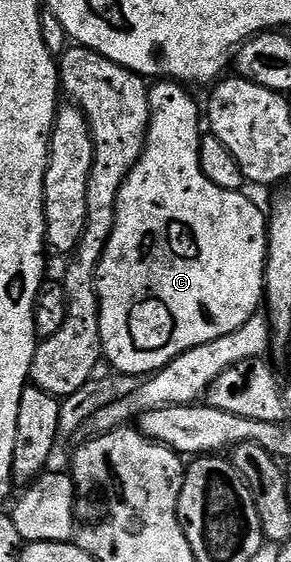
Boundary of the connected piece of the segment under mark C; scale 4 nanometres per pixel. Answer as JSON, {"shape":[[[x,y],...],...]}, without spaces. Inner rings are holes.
{"shape":[[[159,79],[150,86],[149,89],[149,103],[151,104],[151,122],[147,128],[147,142],[143,148],[143,154],[140,155],[135,166],[129,171],[129,175],[125,179],[125,183],[121,187],[121,191],[117,195],[117,203],[115,204],[115,226],[109,235],[109,243],[105,247],[105,251],[99,260],[99,266],[95,269],[95,290],[99,296],[99,326],[101,327],[101,343],[103,344],[103,357],[106,360],[111,360],[110,368],[117,373],[127,373],[131,377],[142,378],[144,375],[150,375],[164,369],[173,359],[177,359],[185,351],[189,351],[193,347],[201,347],[205,343],[213,343],[213,339],[221,339],[225,335],[229,335],[233,331],[237,331],[245,324],[251,317],[256,316],[260,312],[261,306],[265,301],[265,290],[263,288],[263,276],[267,270],[267,213],[264,210],[259,210],[249,198],[246,197],[246,192],[237,189],[226,189],[225,187],[217,187],[217,183],[213,183],[205,175],[205,171],[201,171],[201,159],[199,158],[199,139],[201,130],[199,130],[199,121],[201,125],[201,105],[194,101],[187,93],[188,90],[184,88],[180,82],[168,81],[166,79]]]}

